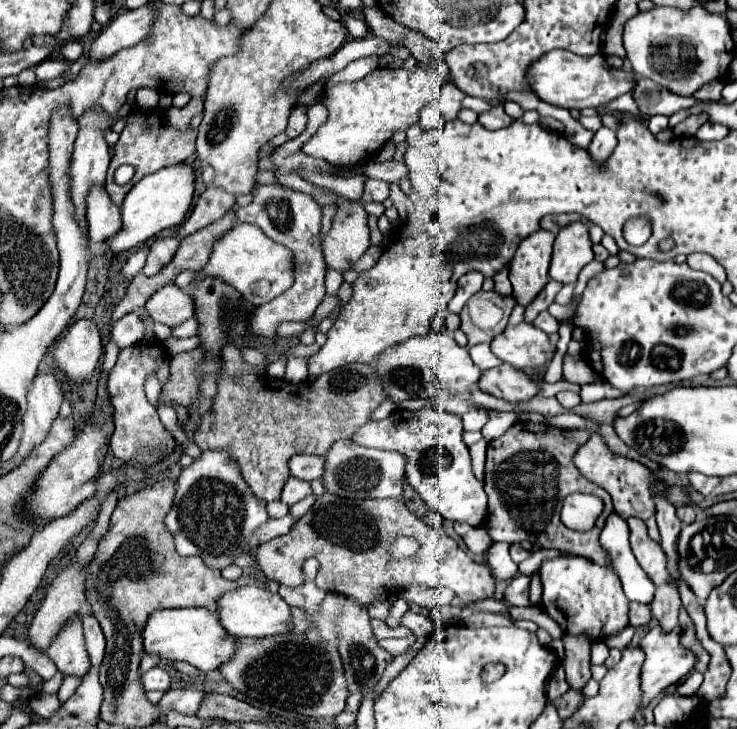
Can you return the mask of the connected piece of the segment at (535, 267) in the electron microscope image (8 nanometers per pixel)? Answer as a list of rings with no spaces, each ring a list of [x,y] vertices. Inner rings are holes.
[[[547,230],[529,234],[517,248],[511,260],[509,280],[513,286],[513,298],[517,304],[527,306],[549,282],[551,246],[555,236]]]

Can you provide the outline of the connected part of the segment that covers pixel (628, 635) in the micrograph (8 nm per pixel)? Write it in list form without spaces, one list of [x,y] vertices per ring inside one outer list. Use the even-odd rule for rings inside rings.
[[[627,626],[625,630],[621,630],[619,634],[613,634],[613,636],[607,636],[605,642],[609,644],[609,648],[617,648],[617,650],[625,650],[629,646],[629,642],[633,640],[633,634],[635,634],[635,628],[633,626]]]

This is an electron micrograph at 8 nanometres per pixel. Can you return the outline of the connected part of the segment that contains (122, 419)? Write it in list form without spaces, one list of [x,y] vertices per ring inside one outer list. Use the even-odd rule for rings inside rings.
[[[139,342],[135,346],[123,348],[119,352],[117,364],[109,372],[109,396],[111,404],[115,408],[115,432],[111,436],[111,452],[115,458],[123,462],[131,462],[139,448],[143,446],[159,446],[161,450],[167,448],[167,452],[173,450],[175,442],[171,434],[163,428],[159,416],[157,416],[157,406],[153,406],[147,396],[145,396],[145,378],[157,370],[157,366],[169,356],[165,356],[165,350],[161,342]]]

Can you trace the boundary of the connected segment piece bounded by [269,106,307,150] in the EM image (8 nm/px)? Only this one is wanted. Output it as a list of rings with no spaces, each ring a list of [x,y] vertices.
[[[295,106],[295,108],[291,110],[291,114],[289,114],[289,124],[287,124],[285,132],[281,132],[281,134],[277,134],[275,138],[269,140],[271,150],[277,148],[279,144],[291,140],[293,136],[301,134],[301,130],[305,130],[305,126],[307,126],[307,106]]]

